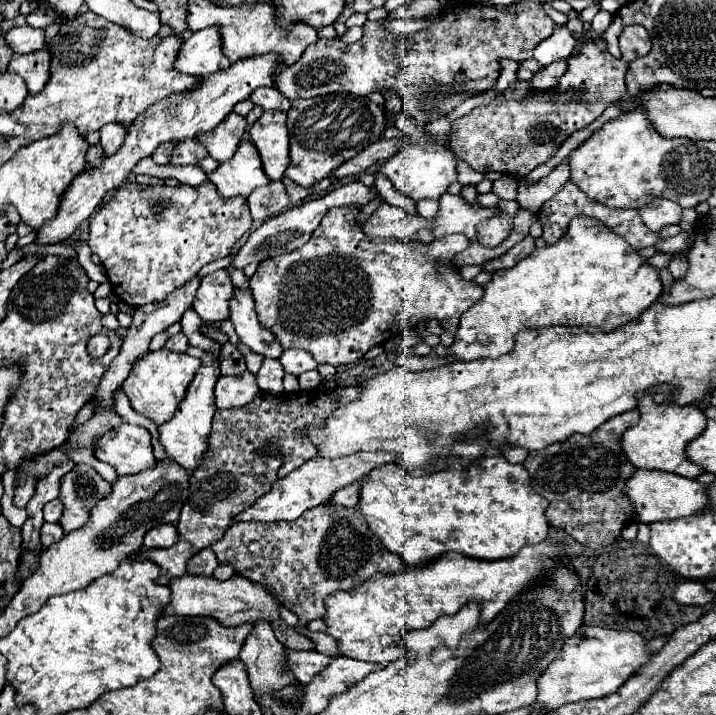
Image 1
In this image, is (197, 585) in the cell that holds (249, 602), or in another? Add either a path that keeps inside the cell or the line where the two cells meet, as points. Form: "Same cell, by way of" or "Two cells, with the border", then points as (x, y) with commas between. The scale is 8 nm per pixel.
Same cell, by way of (243, 596)

